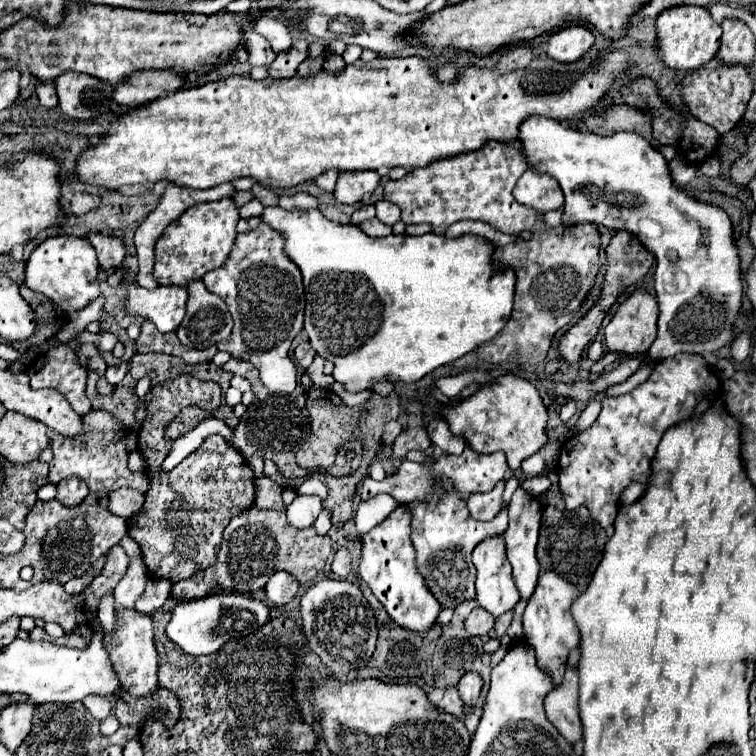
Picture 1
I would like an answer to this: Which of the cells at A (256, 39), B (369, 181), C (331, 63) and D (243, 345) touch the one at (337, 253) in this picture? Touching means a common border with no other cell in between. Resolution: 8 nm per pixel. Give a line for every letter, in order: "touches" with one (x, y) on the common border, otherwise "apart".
A: apart
B: apart
C: apart
D: touches (294, 263)

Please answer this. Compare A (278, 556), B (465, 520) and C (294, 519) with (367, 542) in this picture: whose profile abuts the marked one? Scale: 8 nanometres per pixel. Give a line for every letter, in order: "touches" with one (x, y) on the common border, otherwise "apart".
A: apart
B: touches (415, 560)
C: apart

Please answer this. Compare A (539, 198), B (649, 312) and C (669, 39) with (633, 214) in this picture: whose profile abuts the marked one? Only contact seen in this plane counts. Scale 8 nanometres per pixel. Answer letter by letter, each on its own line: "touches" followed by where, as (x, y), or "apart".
A: touches (554, 179)
B: touches (656, 321)
C: apart

